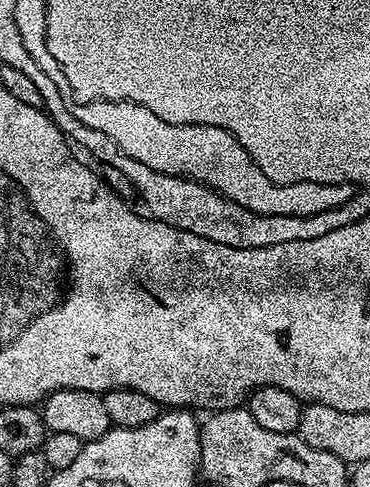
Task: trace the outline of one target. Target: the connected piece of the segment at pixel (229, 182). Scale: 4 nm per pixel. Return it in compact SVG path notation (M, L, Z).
M81 102L72 107L72 116L81 127L102 133L119 150L134 157L134 161L142 161L146 169L192 179L254 213L274 217L314 217L348 203L354 194L351 183L271 183L264 168L254 162L250 153L246 153L246 149L242 149L242 145L226 129L205 123L171 123L137 103Z

